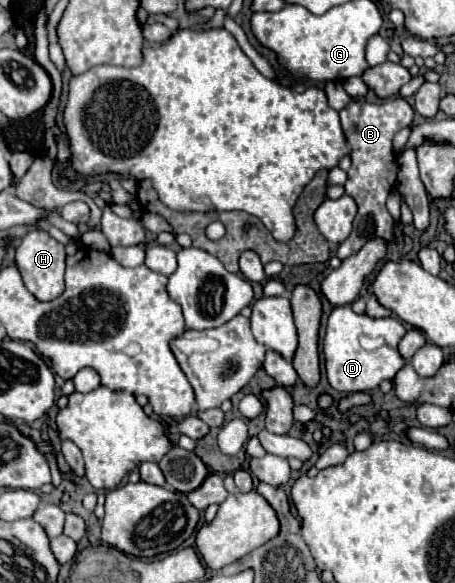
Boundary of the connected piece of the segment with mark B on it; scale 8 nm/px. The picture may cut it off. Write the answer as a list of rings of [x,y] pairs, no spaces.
[[[390,98],[382,104],[350,100],[340,110],[340,122],[342,122],[342,130],[346,136],[346,146],[350,148],[348,156],[352,160],[344,188],[346,188],[346,194],[352,196],[358,204],[354,228],[336,252],[336,256],[340,260],[354,256],[366,242],[370,242],[374,238],[382,238],[388,244],[396,244],[394,218],[386,210],[386,198],[388,198],[390,190],[396,186],[396,174],[398,174],[396,156],[392,152],[392,138],[398,130],[406,128],[412,122],[412,118],[414,118],[414,110],[402,98]]]

